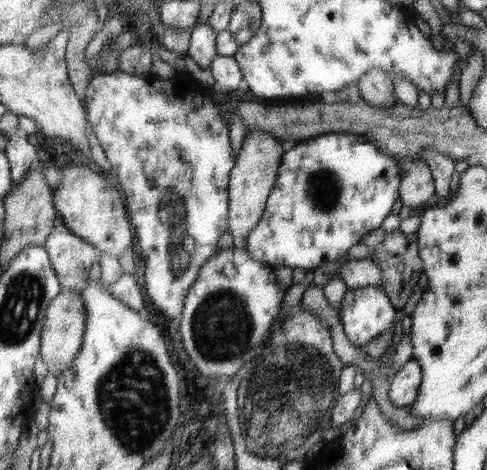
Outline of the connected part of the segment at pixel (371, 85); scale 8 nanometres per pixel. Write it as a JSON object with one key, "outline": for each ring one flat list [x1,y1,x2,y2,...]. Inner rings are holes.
{"outline":[[381,67,369,71,369,74,361,78,357,87,360,98,369,104,391,107,398,102,397,98,393,96,393,93,396,93,394,80,387,71,381,70]]}

